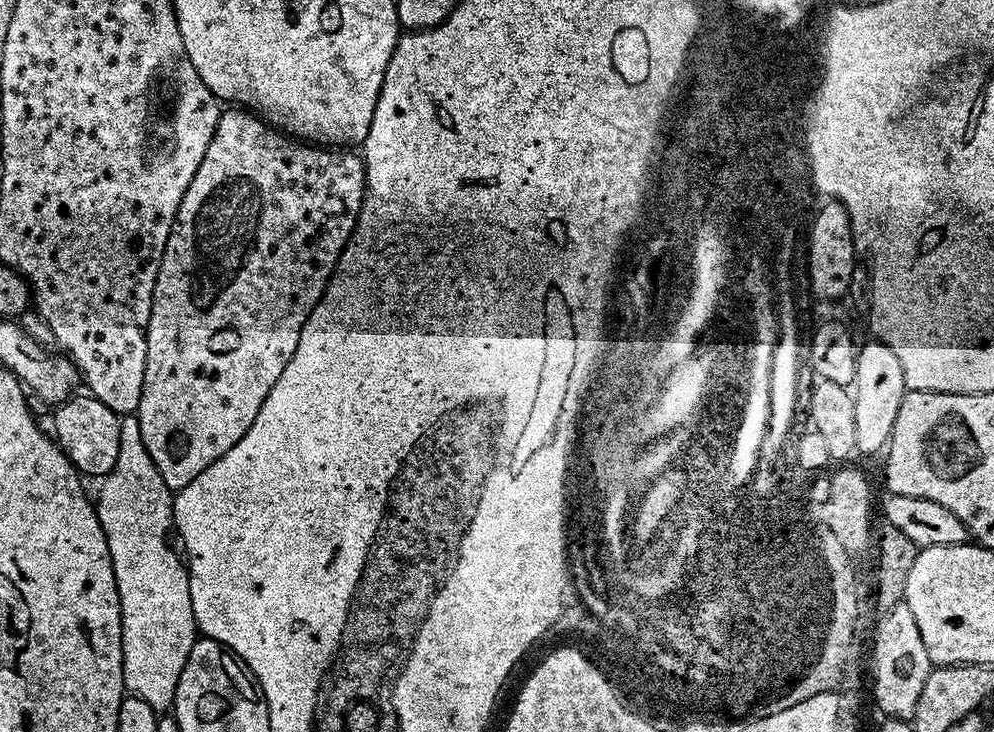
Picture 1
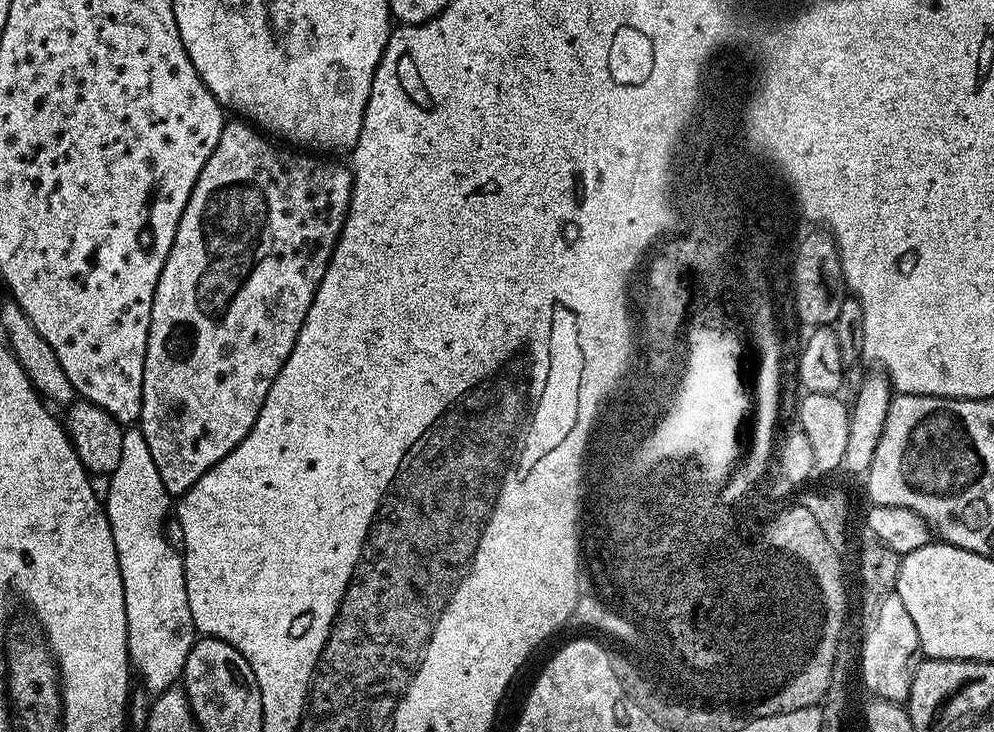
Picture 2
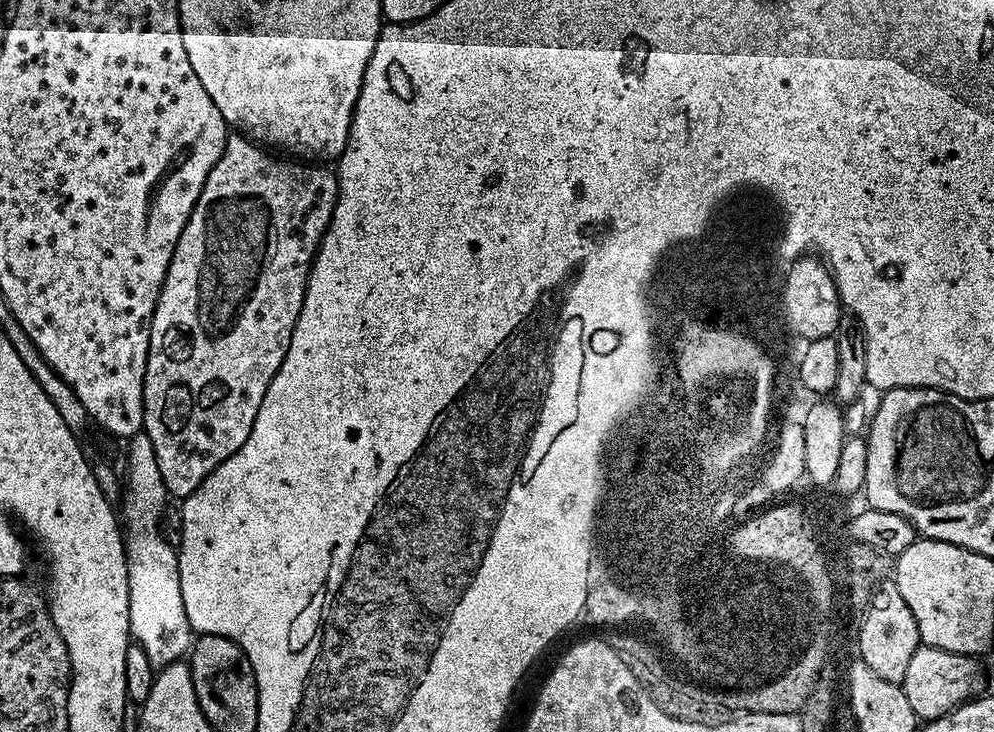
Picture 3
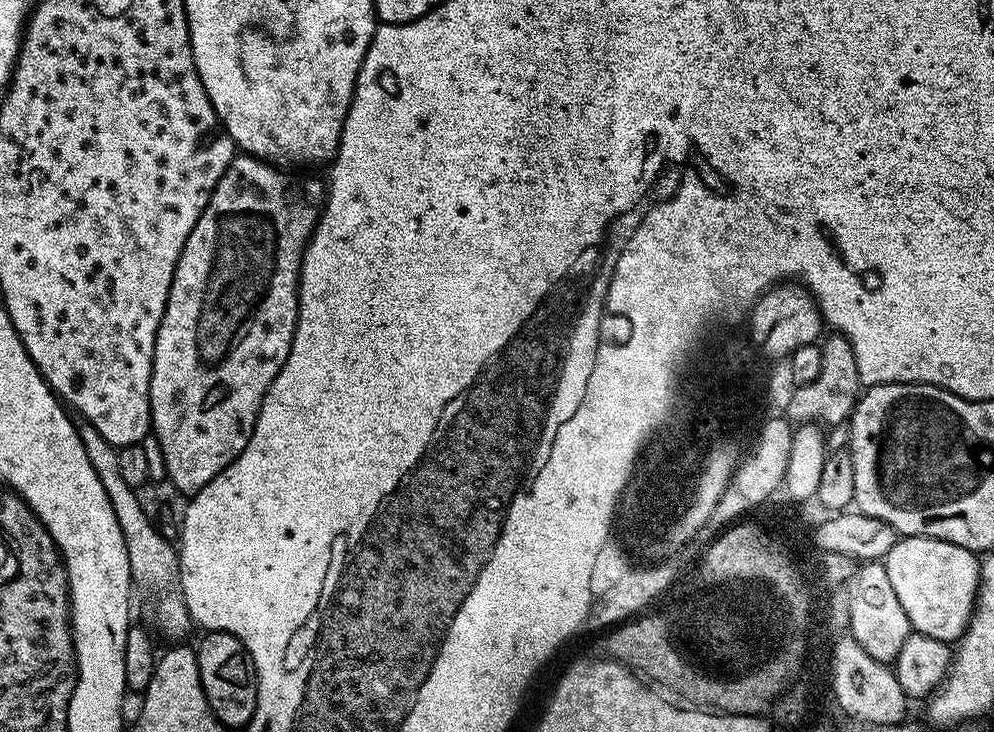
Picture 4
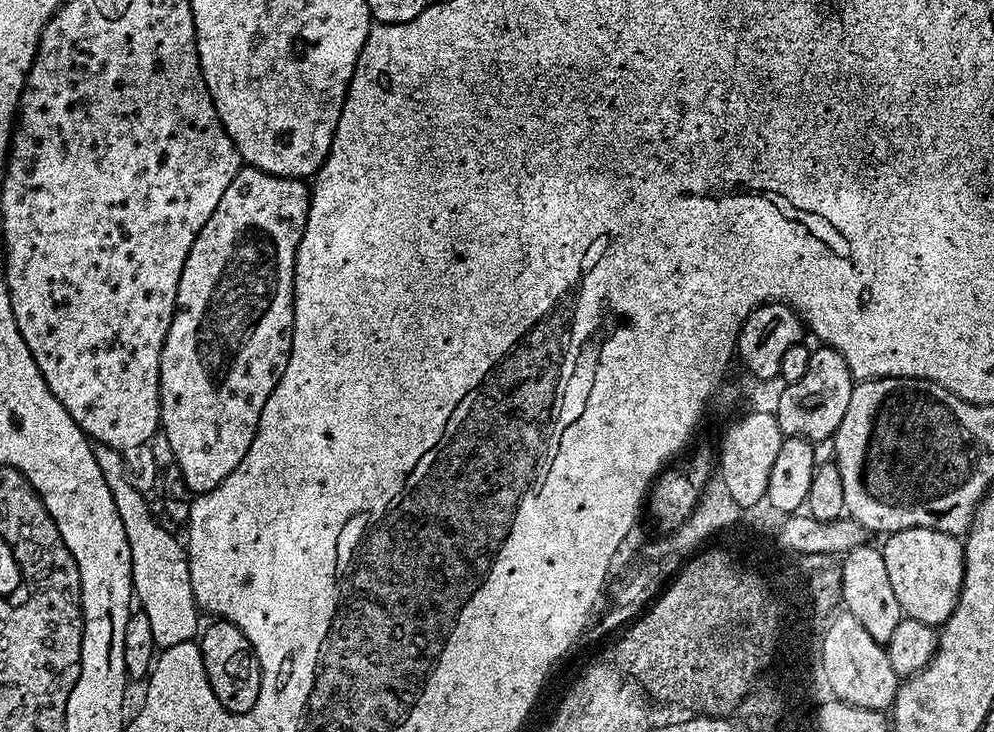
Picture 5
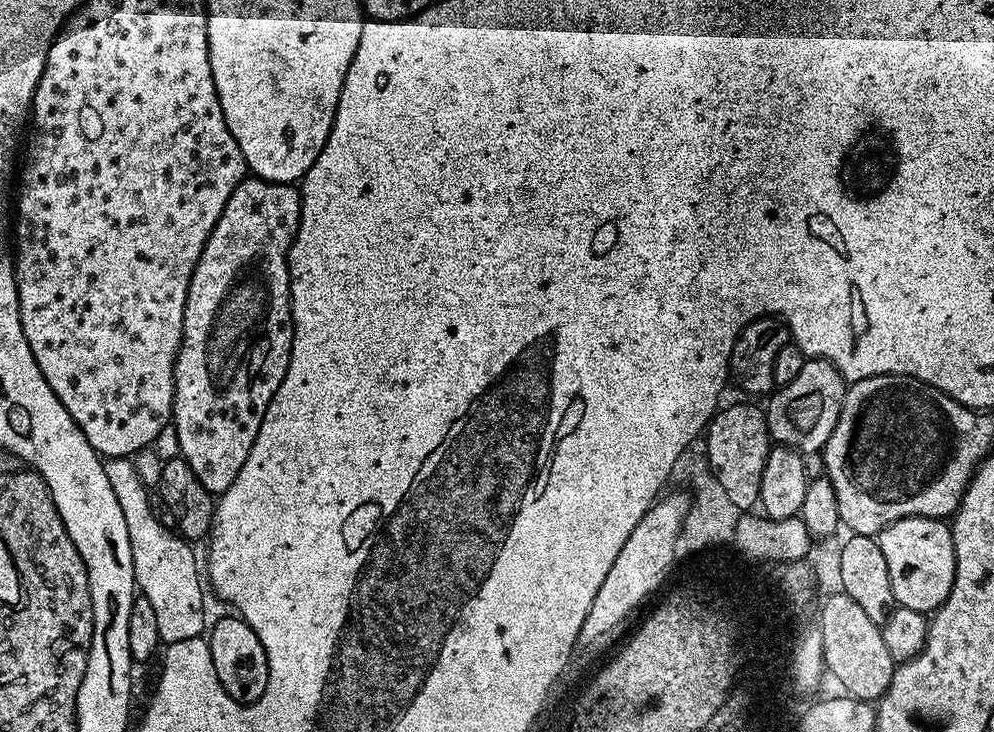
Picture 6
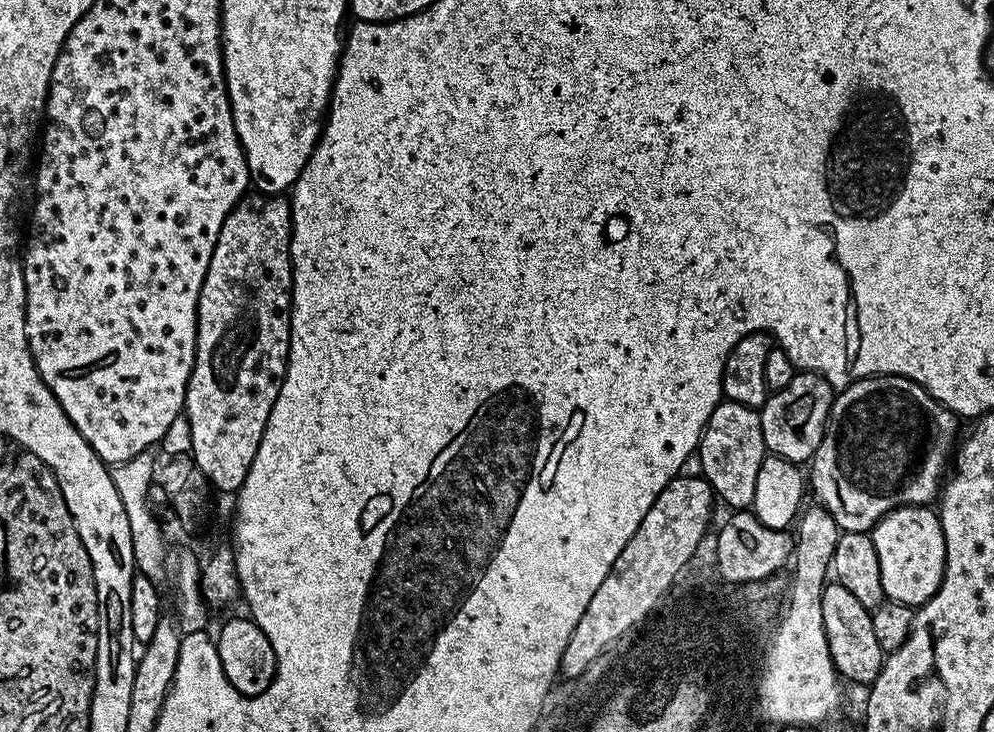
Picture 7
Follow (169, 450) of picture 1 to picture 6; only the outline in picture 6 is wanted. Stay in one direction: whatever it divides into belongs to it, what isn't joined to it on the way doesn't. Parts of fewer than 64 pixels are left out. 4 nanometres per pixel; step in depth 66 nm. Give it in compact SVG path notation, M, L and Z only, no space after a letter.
M249 175L240 181L239 186L234 190L234 194L230 194L230 198L226 202L226 206L222 210L222 214L218 218L218 222L214 226L214 230L210 230L210 238L206 238L202 254L198 258L198 262L194 266L194 274L190 278L190 286L186 294L186 310L184 311L184 321L182 322L182 342L180 349L176 355L176 365L174 366L174 398L172 399L172 419L171 423L174 430L177 431L178 446L180 447L179 455L182 457L183 463L190 466L190 469L197 476L203 488L208 493L219 496L229 488L234 482L234 478L238 476L239 470L242 470L242 462L246 462L246 458L250 458L250 446L254 446L254 438L258 438L258 426L262 426L262 418L266 418L266 406L270 406L270 398L274 398L274 394L278 390L278 386L282 386L282 378L286 378L286 370L290 366L290 354L292 353L292 281L290 279L290 253L292 250L292 240L296 236L296 231L300 225L300 189L296 184L271 184L268 180L262 180L258 176Z

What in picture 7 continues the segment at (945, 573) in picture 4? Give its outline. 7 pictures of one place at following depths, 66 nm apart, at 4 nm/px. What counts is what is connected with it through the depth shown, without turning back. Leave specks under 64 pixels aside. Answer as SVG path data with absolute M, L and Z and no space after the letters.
M919 504L896 508L872 527L870 535L878 550L878 566L882 566L885 597L909 606L926 603L938 590L946 566L946 538L942 534L939 515L931 507Z

